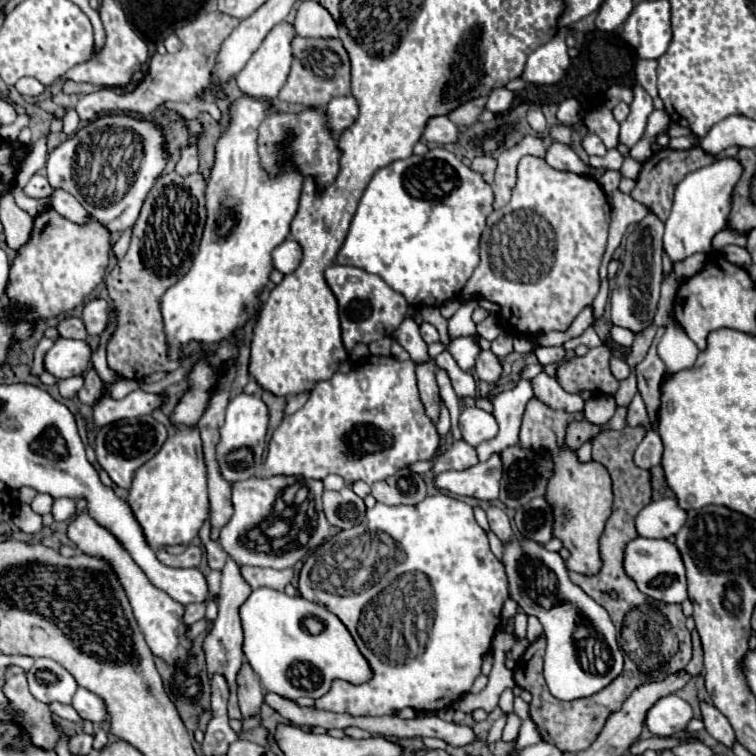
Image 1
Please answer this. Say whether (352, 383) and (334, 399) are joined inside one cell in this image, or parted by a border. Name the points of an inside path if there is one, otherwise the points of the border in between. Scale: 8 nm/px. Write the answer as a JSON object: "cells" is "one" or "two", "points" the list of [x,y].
{"cells":"one","points":[[341,388]]}

